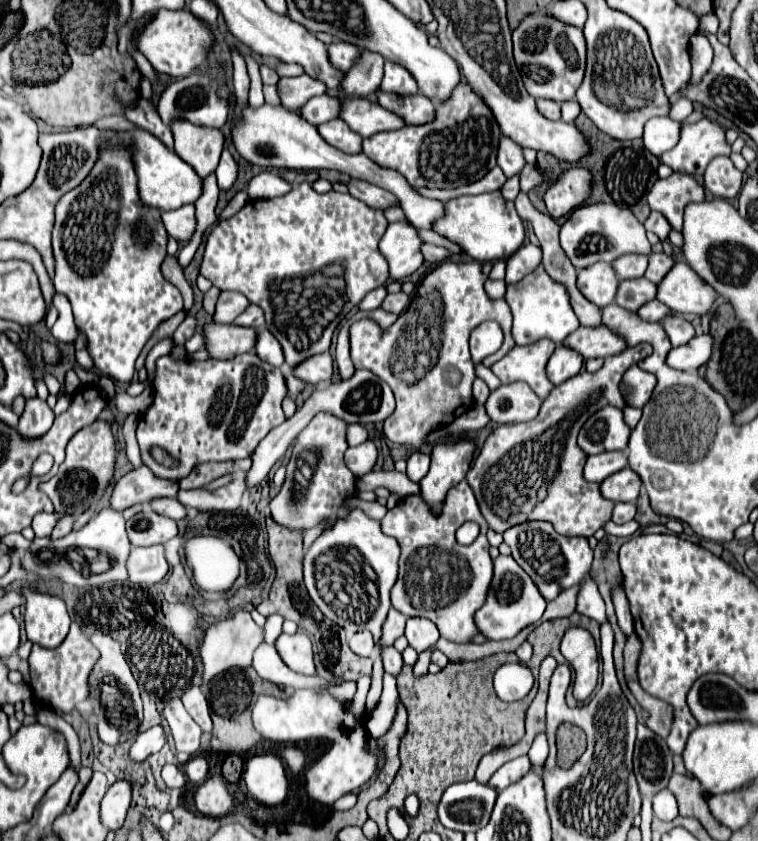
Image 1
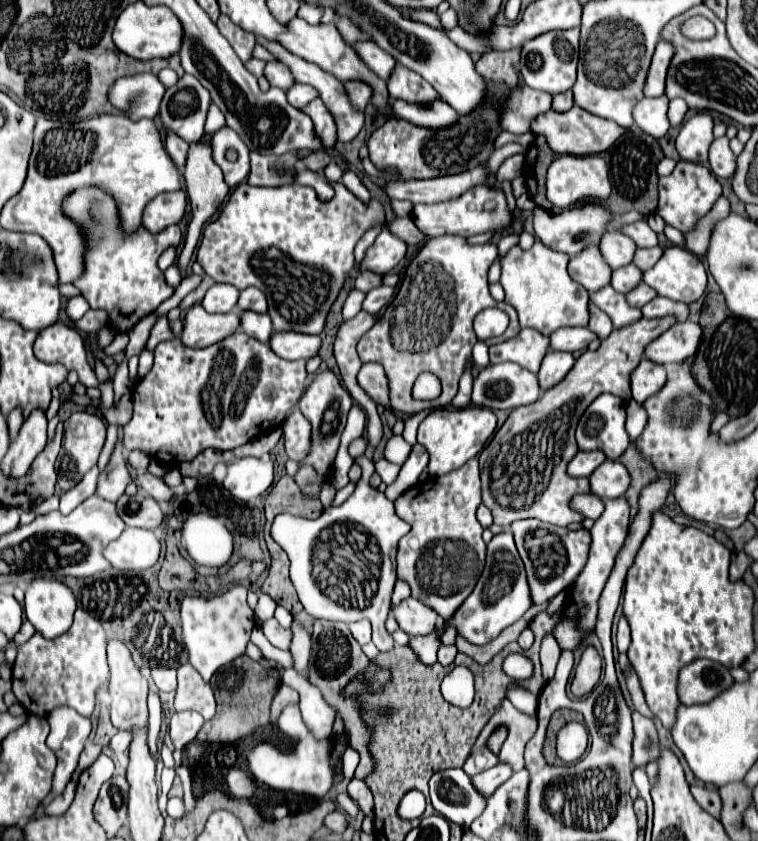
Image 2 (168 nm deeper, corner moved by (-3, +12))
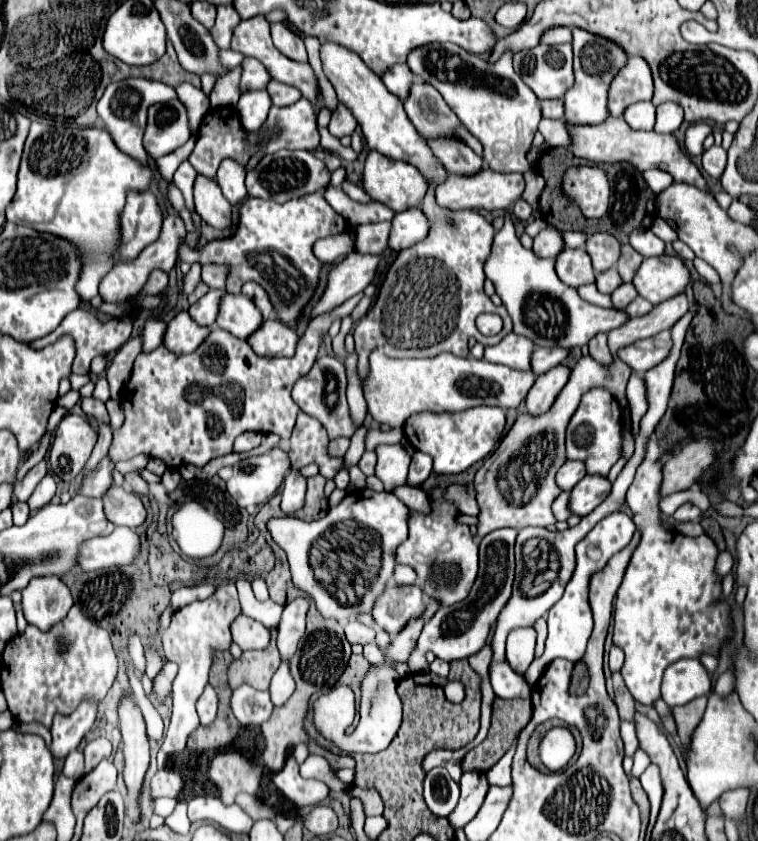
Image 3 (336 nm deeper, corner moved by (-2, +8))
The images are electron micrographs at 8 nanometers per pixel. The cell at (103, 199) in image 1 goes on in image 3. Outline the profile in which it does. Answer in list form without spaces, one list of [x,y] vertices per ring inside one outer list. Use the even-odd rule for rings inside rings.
[[[175,213],[175,219],[173,217],[167,217],[165,219],[165,227],[161,229],[161,235],[155,243],[151,243],[149,247],[145,247],[135,259],[131,261],[121,261],[117,263],[103,279],[101,279],[101,285],[99,285],[99,295],[103,297],[105,303],[119,303],[119,301],[131,301],[135,299],[141,289],[145,287],[147,279],[149,279],[149,273],[153,269],[163,269],[163,271],[171,271],[177,263],[177,249],[179,249],[179,243],[181,239],[185,239],[187,231],[185,231],[185,223],[183,219]]]

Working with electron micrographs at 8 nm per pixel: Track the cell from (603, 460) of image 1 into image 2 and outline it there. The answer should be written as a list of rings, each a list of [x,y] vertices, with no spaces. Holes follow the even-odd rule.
[[[578,451],[576,457],[568,463],[566,473],[570,477],[590,477],[592,471],[604,463],[604,453],[602,451]]]

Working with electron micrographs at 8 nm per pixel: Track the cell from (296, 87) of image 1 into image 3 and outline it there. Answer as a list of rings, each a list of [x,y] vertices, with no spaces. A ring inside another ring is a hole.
[[[249,57],[243,61],[243,77],[241,77],[241,89],[243,91],[265,89],[269,85],[269,81],[271,81],[271,75],[259,59]]]

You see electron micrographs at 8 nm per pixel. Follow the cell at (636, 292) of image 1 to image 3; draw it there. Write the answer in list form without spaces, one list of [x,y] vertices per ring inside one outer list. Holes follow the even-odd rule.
[[[609,269],[609,271],[599,273],[599,275],[597,275],[597,281],[595,281],[597,289],[603,291],[603,293],[613,293],[621,283],[623,283],[623,279],[619,277],[617,269]]]

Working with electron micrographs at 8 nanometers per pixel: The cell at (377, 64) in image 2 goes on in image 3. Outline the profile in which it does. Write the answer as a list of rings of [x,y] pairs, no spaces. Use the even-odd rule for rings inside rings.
[[[393,65],[387,71],[383,71],[381,79],[393,95],[397,95],[399,99],[405,99],[407,87],[411,87],[411,83],[415,81],[415,75],[411,73],[411,69],[407,65]]]

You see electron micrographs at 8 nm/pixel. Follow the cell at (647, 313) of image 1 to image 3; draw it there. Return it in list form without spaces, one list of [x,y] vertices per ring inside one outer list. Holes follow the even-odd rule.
[[[623,283],[623,287],[619,287],[619,291],[611,293],[611,299],[613,299],[613,303],[615,303],[617,309],[625,309],[637,295],[639,293],[637,293],[637,289],[635,289],[633,283]]]

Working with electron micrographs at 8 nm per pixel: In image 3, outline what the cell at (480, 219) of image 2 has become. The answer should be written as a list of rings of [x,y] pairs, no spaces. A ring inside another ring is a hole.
[[[411,207],[407,211],[401,211],[395,215],[393,223],[393,231],[391,231],[391,243],[389,247],[395,251],[407,249],[415,243],[419,243],[421,239],[425,239],[433,227],[431,219],[419,209],[419,207]]]

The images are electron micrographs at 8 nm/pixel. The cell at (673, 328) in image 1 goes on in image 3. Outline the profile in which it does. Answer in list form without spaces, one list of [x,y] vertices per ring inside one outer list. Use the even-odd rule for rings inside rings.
[[[637,297],[635,301],[631,301],[631,305],[627,305],[625,311],[629,317],[641,317],[641,315],[647,315],[651,309],[653,309],[653,305],[647,303],[647,299]]]

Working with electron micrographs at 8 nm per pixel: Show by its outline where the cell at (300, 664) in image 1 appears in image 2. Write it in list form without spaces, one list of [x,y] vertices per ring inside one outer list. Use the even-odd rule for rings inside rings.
[[[276,619],[262,621],[262,623],[260,623],[260,631],[266,635],[266,639],[268,639],[274,647],[278,647],[278,649],[288,649],[288,647],[290,647],[292,633],[290,633],[290,629],[280,627]]]

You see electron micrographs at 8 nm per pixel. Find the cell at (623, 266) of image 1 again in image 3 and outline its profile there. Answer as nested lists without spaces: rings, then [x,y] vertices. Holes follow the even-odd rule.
[[[595,233],[587,239],[587,253],[593,259],[593,269],[597,273],[607,271],[609,267],[615,267],[621,255],[621,243],[609,235],[609,233]]]

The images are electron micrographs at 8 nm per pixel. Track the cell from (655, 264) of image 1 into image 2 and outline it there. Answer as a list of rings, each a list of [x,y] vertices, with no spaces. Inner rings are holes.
[[[652,247],[652,249],[638,249],[634,255],[634,265],[640,267],[640,271],[646,271],[652,267],[652,263],[656,263],[662,257],[662,249],[660,247]]]

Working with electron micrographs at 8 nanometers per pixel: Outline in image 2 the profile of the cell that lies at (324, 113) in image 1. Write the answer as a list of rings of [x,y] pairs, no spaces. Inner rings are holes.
[[[294,83],[288,91],[286,91],[286,99],[292,107],[304,107],[306,103],[310,103],[312,99],[318,97],[318,91],[314,87],[308,87],[308,85],[302,85],[302,83]]]

